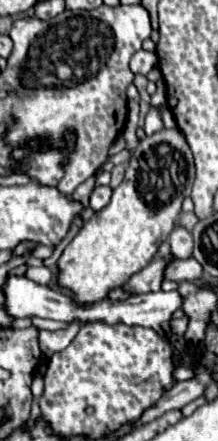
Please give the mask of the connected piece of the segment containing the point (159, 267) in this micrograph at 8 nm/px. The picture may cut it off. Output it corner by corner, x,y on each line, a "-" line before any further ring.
156,255
146,269
142,269
140,273
136,273
136,275
128,281
126,289
128,289
130,293
160,291
160,285
162,285
162,281
164,281
164,269
168,267
168,261
172,261
172,259
164,259
164,257

